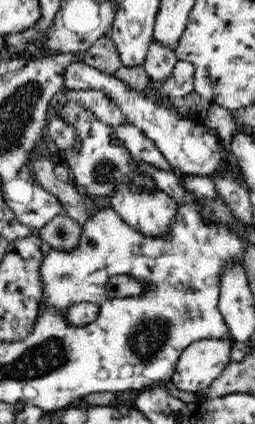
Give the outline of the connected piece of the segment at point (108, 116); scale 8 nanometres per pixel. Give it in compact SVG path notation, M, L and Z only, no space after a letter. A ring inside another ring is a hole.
M65 89L62 99L63 101L76 102L80 107L90 110L100 121L110 126L115 127L126 122L119 106L113 103L103 92Z

